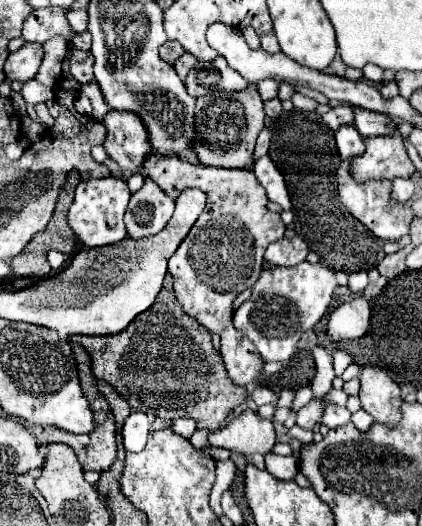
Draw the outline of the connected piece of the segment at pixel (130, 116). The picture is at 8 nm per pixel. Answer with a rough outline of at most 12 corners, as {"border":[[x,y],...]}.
{"border":[[110,110],[104,148],[122,170],[154,152],[136,112]]}

